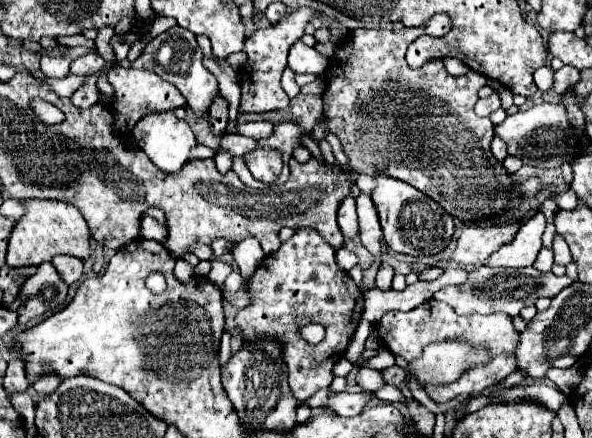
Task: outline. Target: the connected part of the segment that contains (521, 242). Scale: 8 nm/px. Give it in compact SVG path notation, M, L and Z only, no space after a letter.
M538 210L534 216L530 216L514 242L506 244L506 248L500 248L494 256L486 260L488 266L510 266L510 268L524 268L532 266L540 248L542 248L542 234L546 228L546 218Z

